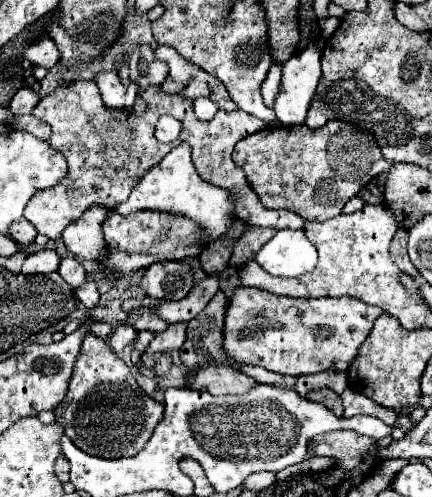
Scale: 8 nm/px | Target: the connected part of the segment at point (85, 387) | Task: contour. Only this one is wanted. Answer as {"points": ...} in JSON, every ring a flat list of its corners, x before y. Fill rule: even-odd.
{"points":[[87,336,75,360,69,392,55,410,55,416,79,450,115,460,141,452,163,416,163,404,145,396,131,368,115,356,105,340]]}

